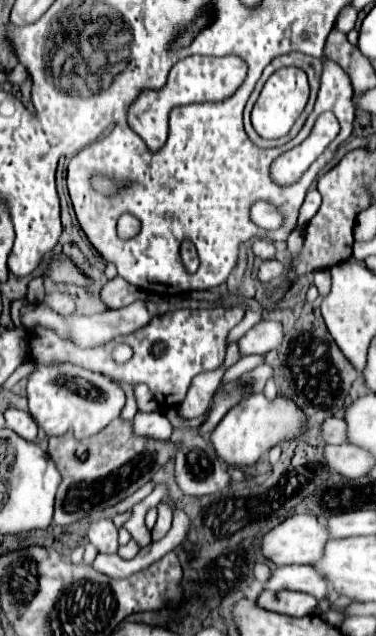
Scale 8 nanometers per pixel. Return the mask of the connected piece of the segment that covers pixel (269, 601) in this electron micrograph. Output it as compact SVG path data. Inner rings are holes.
M263 591L259 595L259 605L263 609L285 613L291 617L305 617L315 609L317 599L307 593L297 593L297 591L281 591L281 593Z

